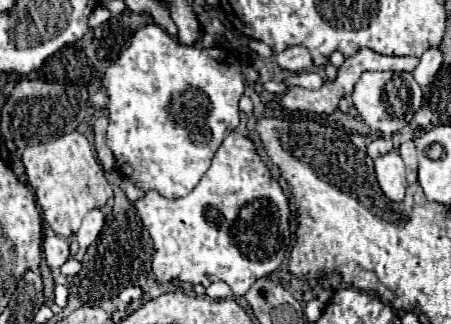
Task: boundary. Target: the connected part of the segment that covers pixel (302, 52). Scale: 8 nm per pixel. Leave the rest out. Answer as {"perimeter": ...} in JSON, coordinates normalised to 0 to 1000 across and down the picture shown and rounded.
{"perimeter":[[[639,142],[630,160],[612,167],[612,191],[621,210],[639,222],[670,222],[670,216],[687,216],[692,173],[678,142]]]}

